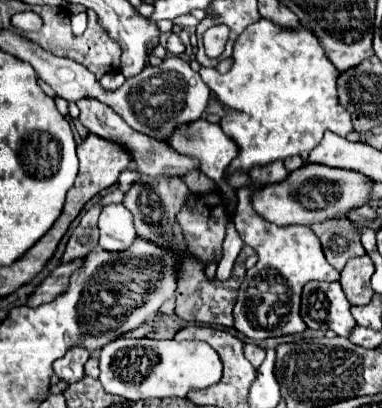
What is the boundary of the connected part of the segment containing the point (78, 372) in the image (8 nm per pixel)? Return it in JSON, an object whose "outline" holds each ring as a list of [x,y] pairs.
{"outline":[[[72,346],[64,358],[54,362],[54,372],[60,380],[66,380],[68,384],[78,382],[84,376],[84,364],[90,358],[90,352],[84,346]]]}

